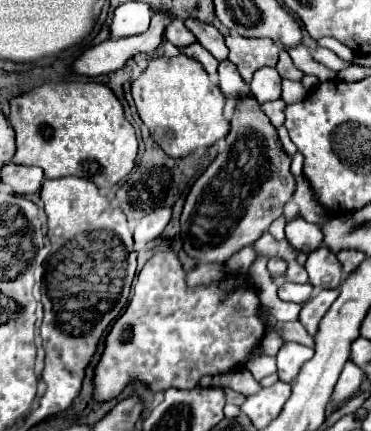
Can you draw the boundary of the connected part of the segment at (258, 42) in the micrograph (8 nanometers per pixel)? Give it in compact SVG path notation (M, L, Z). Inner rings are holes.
M232 33L226 37L226 45L230 49L228 59L238 67L238 73L242 75L246 83L252 81L254 71L258 71L260 67L264 65L274 67L278 63L280 49L270 39L262 39L262 37L248 39L248 37Z

